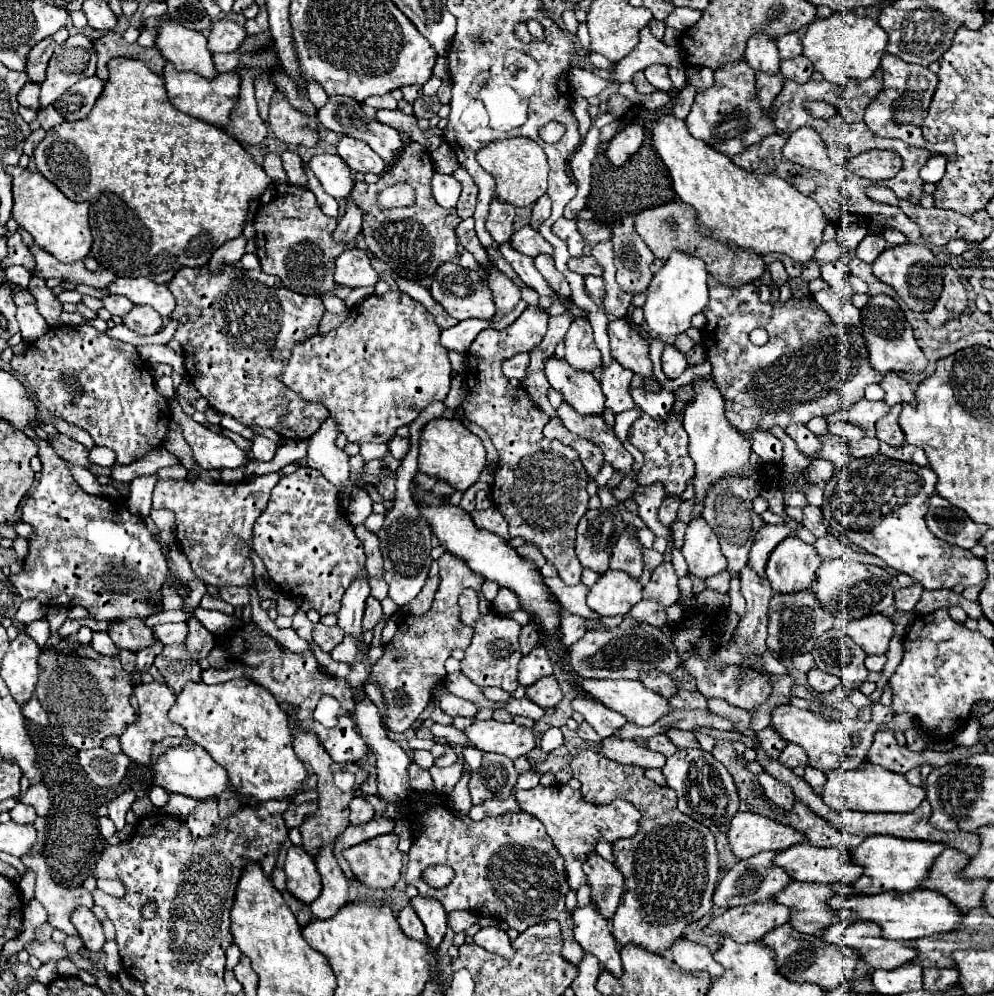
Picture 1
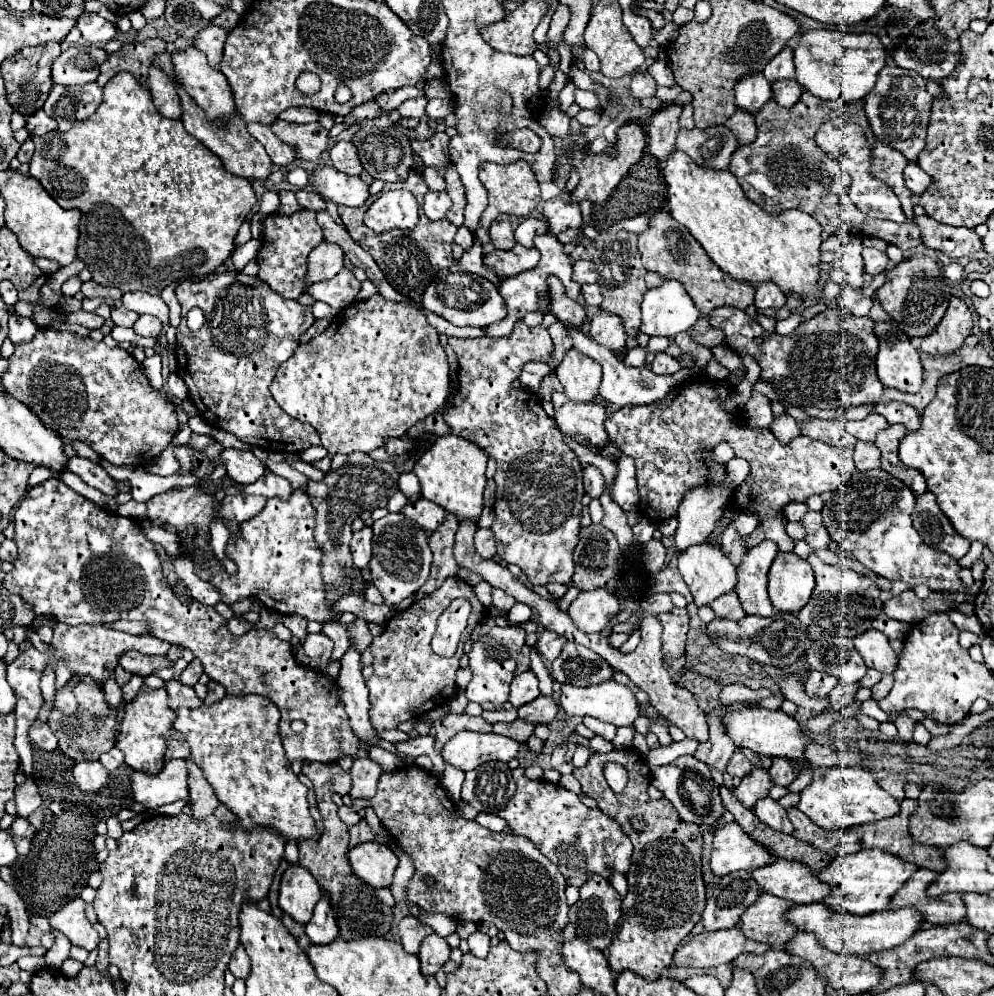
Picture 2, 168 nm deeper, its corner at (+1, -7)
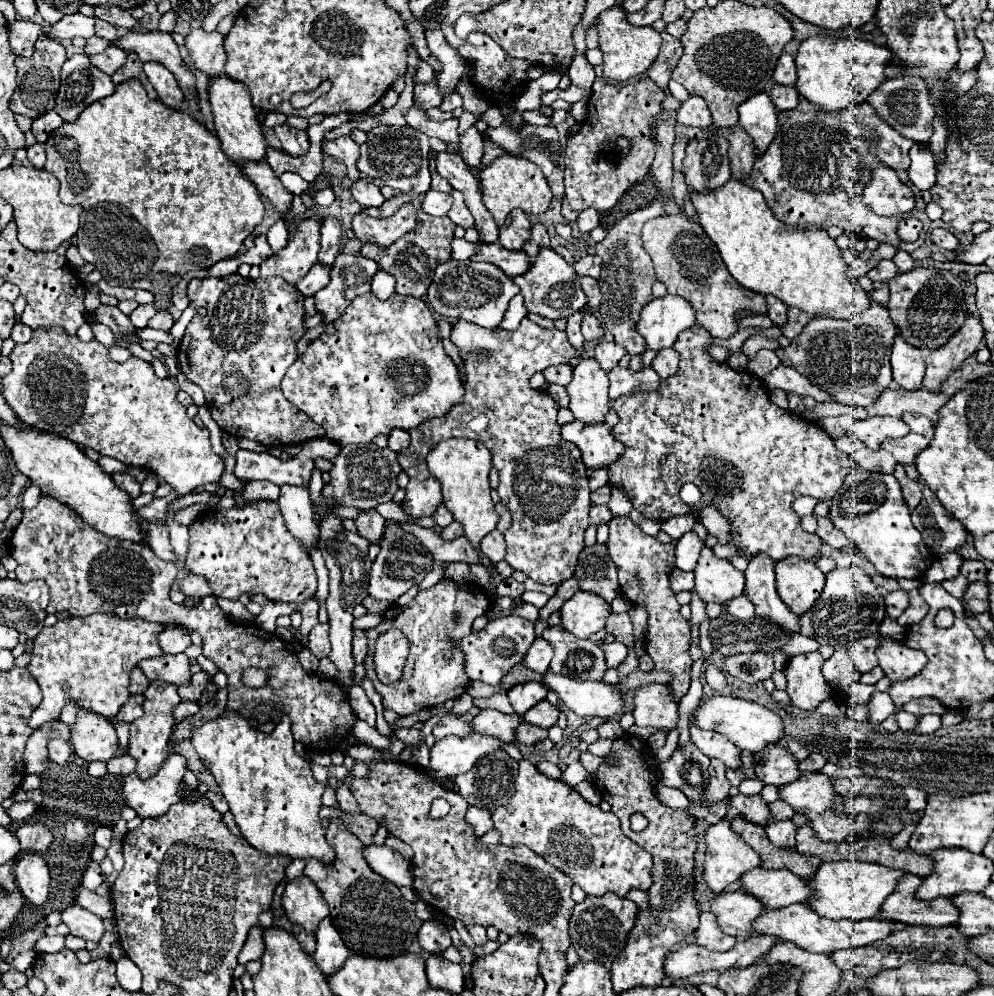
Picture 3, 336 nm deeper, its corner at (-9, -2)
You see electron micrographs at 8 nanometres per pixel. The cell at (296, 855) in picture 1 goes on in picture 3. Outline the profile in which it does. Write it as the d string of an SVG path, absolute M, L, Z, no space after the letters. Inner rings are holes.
M299 876L291 880L283 892L283 908L291 922L301 924L307 932L315 932L317 924L329 916L329 906L319 894L311 878Z

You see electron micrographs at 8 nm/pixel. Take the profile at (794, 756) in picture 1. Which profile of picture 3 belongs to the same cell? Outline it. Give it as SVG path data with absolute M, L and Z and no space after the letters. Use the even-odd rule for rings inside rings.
M783 744L769 746L769 750L753 754L753 758L755 758L755 776L763 784L785 786L801 776L797 758Z

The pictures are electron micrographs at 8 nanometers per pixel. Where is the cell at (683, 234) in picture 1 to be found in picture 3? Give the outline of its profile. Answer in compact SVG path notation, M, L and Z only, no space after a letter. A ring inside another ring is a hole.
M675 214L649 220L643 226L643 246L653 260L657 280L661 280L671 294L681 294L693 302L697 324L701 324L711 336L733 336L737 332L735 314L739 310L753 310L757 314L767 312L765 296L739 286L733 276L729 276L729 270L725 270L725 264L717 254L717 246L713 246L711 238L701 230L701 226L687 216Z

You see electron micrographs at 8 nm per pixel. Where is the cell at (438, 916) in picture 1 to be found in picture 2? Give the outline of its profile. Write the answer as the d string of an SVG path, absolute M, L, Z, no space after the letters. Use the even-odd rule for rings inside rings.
M431 933L423 943L419 951L421 959L421 973L423 975L435 975L451 957L451 949L443 937L437 933Z

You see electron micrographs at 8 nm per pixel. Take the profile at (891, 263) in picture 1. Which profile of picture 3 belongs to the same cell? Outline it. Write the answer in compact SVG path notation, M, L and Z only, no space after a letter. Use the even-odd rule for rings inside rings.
M915 268L905 274L897 274L893 280L887 282L891 300L889 300L889 314L897 324L905 342L917 348L937 348L943 346L955 330L961 328L961 322L967 314L967 302L961 284L949 270L937 268Z

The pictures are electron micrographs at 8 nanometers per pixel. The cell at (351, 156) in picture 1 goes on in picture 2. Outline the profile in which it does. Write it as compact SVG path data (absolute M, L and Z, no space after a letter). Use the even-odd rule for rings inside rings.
M337 141L331 147L329 157L331 157L331 165L345 175L361 175L363 173L361 161L357 157L357 149L351 141Z

